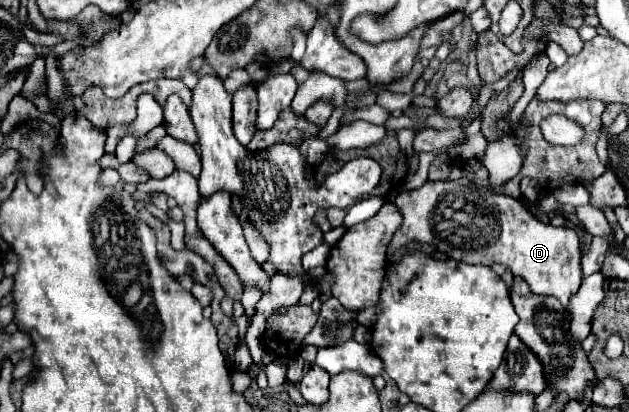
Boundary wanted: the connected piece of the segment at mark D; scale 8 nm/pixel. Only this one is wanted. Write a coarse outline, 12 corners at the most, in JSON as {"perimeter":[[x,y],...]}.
{"perimeter":[[468,178],[394,204],[408,240],[460,262],[506,264],[568,308],[578,234]]}

